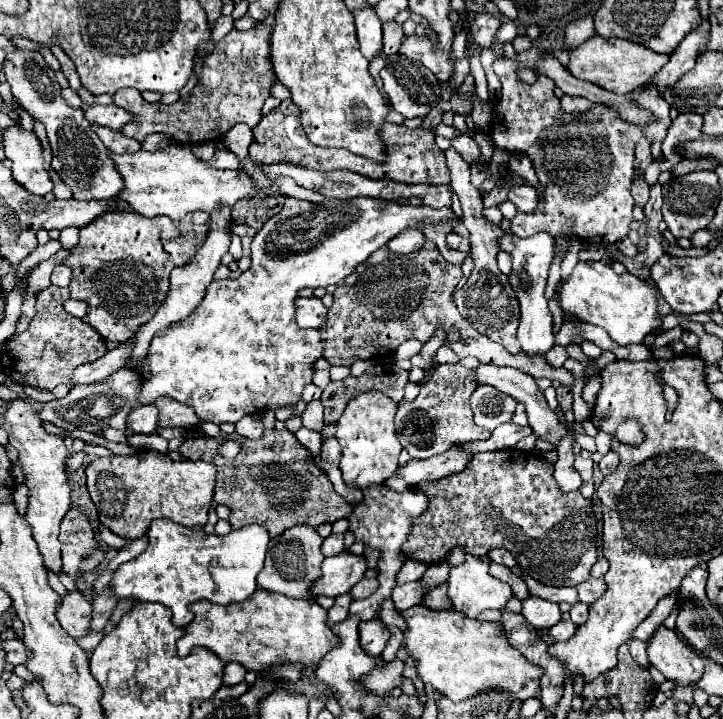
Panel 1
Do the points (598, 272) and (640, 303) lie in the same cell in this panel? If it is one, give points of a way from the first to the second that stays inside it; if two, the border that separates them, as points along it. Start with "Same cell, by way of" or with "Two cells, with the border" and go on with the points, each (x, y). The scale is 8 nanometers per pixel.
Same cell, by way of (615, 290)

